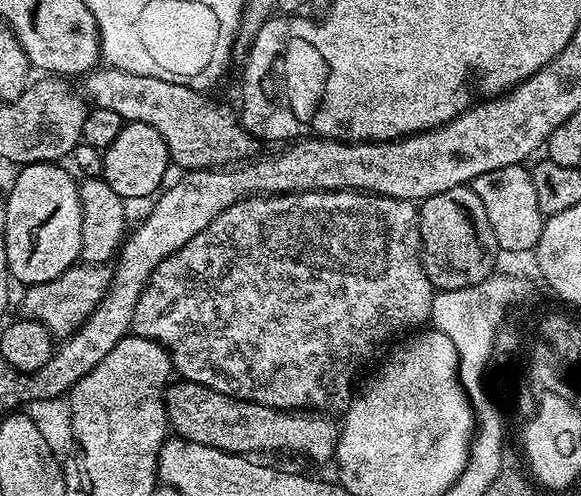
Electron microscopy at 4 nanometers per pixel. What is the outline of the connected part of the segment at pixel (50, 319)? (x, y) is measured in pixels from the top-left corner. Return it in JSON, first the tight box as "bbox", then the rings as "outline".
{"bbox":[23,262,113,337],"outline":[[[77,262],[66,273],[49,283],[31,284],[24,292],[23,314],[35,319],[53,337],[67,337],[84,324],[85,319],[104,299],[112,281],[113,268],[103,263]]]}

